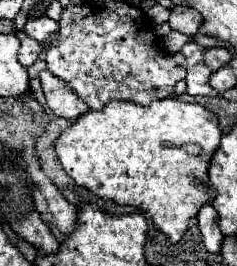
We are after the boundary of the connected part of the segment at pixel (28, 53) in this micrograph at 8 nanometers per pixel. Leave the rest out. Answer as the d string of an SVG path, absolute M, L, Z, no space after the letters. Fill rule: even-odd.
M19 30L17 32L17 38L21 42L21 48L19 48L19 64L21 66L31 66L37 58L39 58L39 52L41 52L41 46L37 40L29 38L25 34L25 30Z

